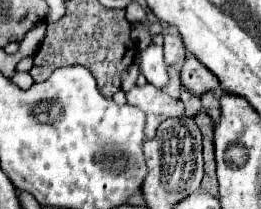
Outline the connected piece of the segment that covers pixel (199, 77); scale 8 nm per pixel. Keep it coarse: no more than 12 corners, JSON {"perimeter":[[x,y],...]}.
{"perimeter":[[185,58],[181,84],[201,96],[219,78],[197,58]]}

